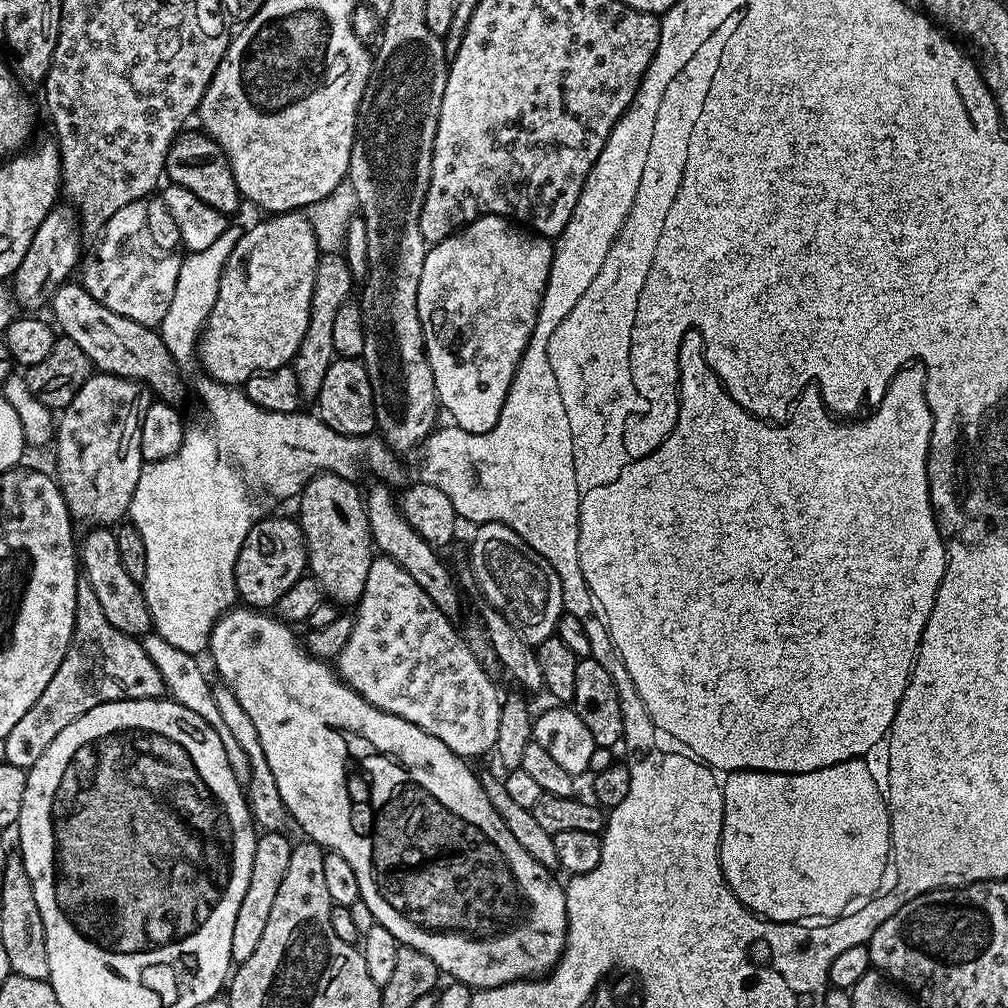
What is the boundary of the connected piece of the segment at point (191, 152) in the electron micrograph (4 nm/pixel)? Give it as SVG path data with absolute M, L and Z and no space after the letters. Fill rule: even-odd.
M198 130L188 131L183 131L173 140L165 164L167 179L175 187L190 190L200 201L206 202L219 213L231 216L237 212L240 204L242 205L242 197L233 172L229 168L228 159L225 158L219 146L207 136L207 133Z

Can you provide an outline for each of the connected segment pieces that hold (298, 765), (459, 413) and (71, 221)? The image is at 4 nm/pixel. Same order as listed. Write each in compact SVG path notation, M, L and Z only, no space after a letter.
M233 606L218 618L207 646L207 651L212 652L212 664L221 676L220 680L232 689L242 710L254 722L254 730L258 730L262 751L278 784L278 794L281 795L287 815L293 821L296 819L297 826L304 831L303 835L307 839L329 852L342 854L342 858L350 862L350 870L354 870L358 878L360 899L370 906L370 914L374 914L376 923L386 926L386 930L394 934L401 946L422 950L430 962L440 967L441 973L448 975L449 972L453 981L479 990L513 984L516 980L540 978L551 972L564 954L564 943L568 937L566 898L561 881L556 881L549 869L534 862L534 858L530 858L530 854L518 846L506 822L502 822L494 806L490 806L490 798L486 798L477 773L472 773L465 757L456 756L450 746L446 746L446 742L438 742L438 738L426 734L426 730L406 722L401 716L378 710L363 700L349 684L340 679L331 663L310 656L301 637L299 640L292 632L295 632L293 625L285 624L275 614L247 606Z
M480 216L471 224L466 224L453 232L447 240L439 240L425 251L422 278L418 282L418 318L424 328L424 353L428 355L428 365L434 374L439 407L443 411L445 408L452 415L451 423L455 427L466 430L470 434L486 434L494 430L498 422L498 414L502 414L504 393L510 390L512 374L520 361L520 353L526 350L530 329L536 324L536 309L544 297L544 282L552 265L553 251L554 244L551 239L538 238L537 233L531 230L521 230L515 223L506 222L503 216Z
M57 206L42 218L42 226L34 230L34 238L30 238L30 250L26 250L26 258L22 258L22 266L10 278L13 297L21 309L40 310L49 303L56 290L69 279L72 271L77 271L81 263L80 236L82 225L68 206Z

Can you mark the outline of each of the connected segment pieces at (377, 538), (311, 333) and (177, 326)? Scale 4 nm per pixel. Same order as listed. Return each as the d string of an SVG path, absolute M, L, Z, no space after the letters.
M376 482L376 485L369 490L368 494L366 492L366 495L363 497L375 551L379 553L383 559L392 560L399 568L406 570L406 574L410 574L410 578L414 578L414 582L418 582L418 586L422 586L422 590L426 590L426 594L432 599L434 606L438 606L438 610L442 610L444 616L456 618L456 615L460 612L460 596L456 593L457 585L454 583L454 580L454 585L452 585L452 580L448 577L448 572L444 569L443 562L440 561L441 553L433 548L431 544L425 542L424 539L417 534L414 528L406 522L406 518L400 513L400 505L397 497L394 495L394 492L392 496L392 492L388 488L391 487Z
M325 251L316 263L314 270L314 294L310 298L310 322L306 326L306 334L302 334L302 342L291 362L300 383L300 394L305 401L315 401L322 390L322 382L326 379L326 370L330 370L336 356L334 350L334 322L338 318L338 310L349 303L354 277L350 266L344 261L339 251Z
M230 226L206 250L188 252L180 261L178 270L178 286L174 286L174 298L170 302L170 310L166 310L166 318L158 325L158 331L166 348L173 356L176 365L185 366L197 359L200 334L208 322L208 315L218 298L218 286L222 278L222 270L226 266L228 256L238 242L241 229Z

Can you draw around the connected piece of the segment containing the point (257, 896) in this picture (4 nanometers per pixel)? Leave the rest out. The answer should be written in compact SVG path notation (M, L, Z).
M261 831L256 837L254 846L254 862L250 862L250 883L246 886L246 894L242 898L242 906L238 906L238 914L234 918L234 930L230 937L230 954L233 965L239 966L254 954L258 947L266 922L270 919L270 909L274 907L274 897L278 894L278 886L282 886L282 877L290 863L293 841L284 837L283 831Z

